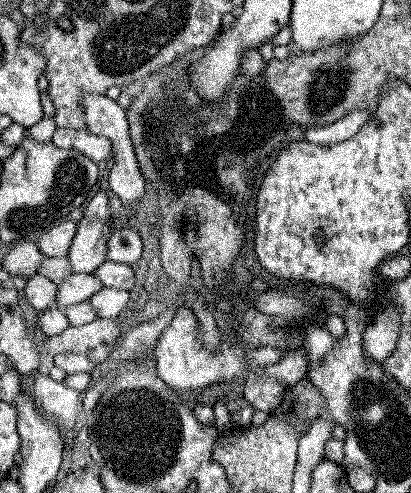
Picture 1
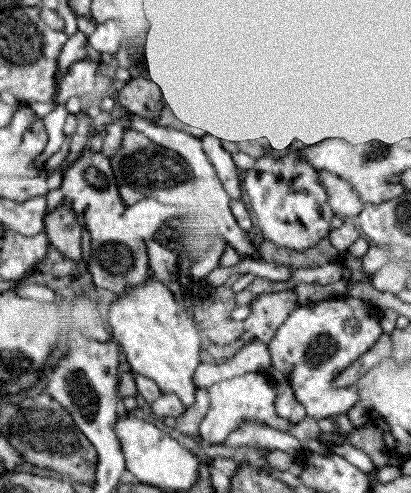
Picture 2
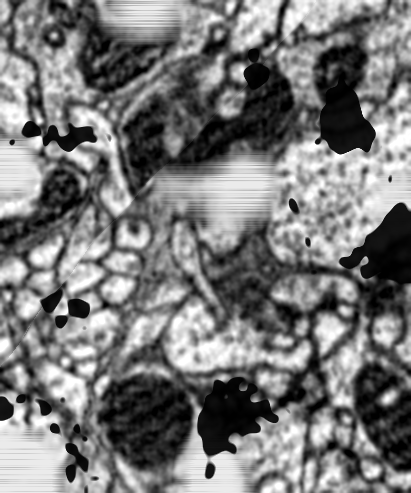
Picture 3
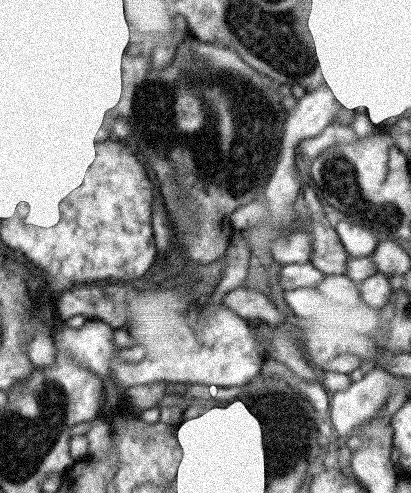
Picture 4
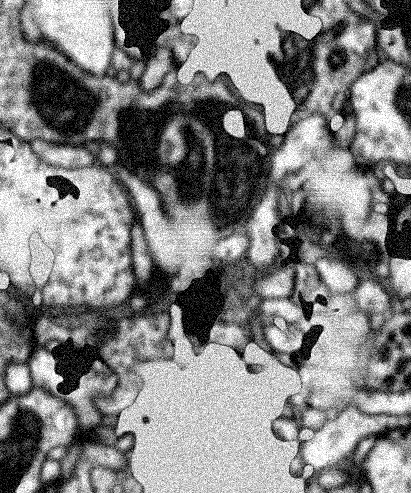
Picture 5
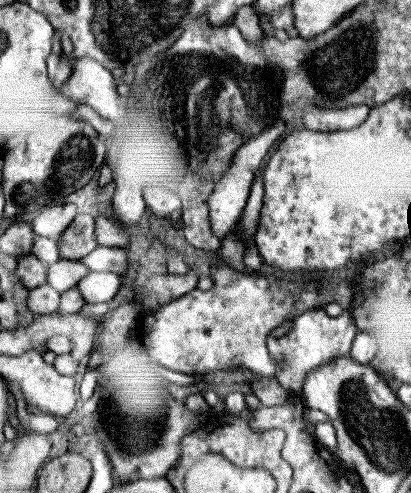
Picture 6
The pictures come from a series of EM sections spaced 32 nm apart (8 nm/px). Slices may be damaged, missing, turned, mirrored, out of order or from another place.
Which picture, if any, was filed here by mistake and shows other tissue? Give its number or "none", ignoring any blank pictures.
2

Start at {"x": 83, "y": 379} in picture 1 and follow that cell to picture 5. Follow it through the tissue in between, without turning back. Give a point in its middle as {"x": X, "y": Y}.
{"x": 314, "y": 419}

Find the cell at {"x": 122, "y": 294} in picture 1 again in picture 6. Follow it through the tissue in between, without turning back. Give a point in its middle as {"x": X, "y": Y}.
{"x": 97, "y": 287}

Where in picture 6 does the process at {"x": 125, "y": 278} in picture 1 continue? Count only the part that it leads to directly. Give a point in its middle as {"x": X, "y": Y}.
{"x": 113, "y": 261}

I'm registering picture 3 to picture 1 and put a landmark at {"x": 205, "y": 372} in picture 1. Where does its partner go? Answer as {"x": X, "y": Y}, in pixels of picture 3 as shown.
{"x": 215, "y": 359}

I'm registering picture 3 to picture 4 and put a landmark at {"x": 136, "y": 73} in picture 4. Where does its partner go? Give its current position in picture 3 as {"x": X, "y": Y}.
{"x": 284, "y": 60}

